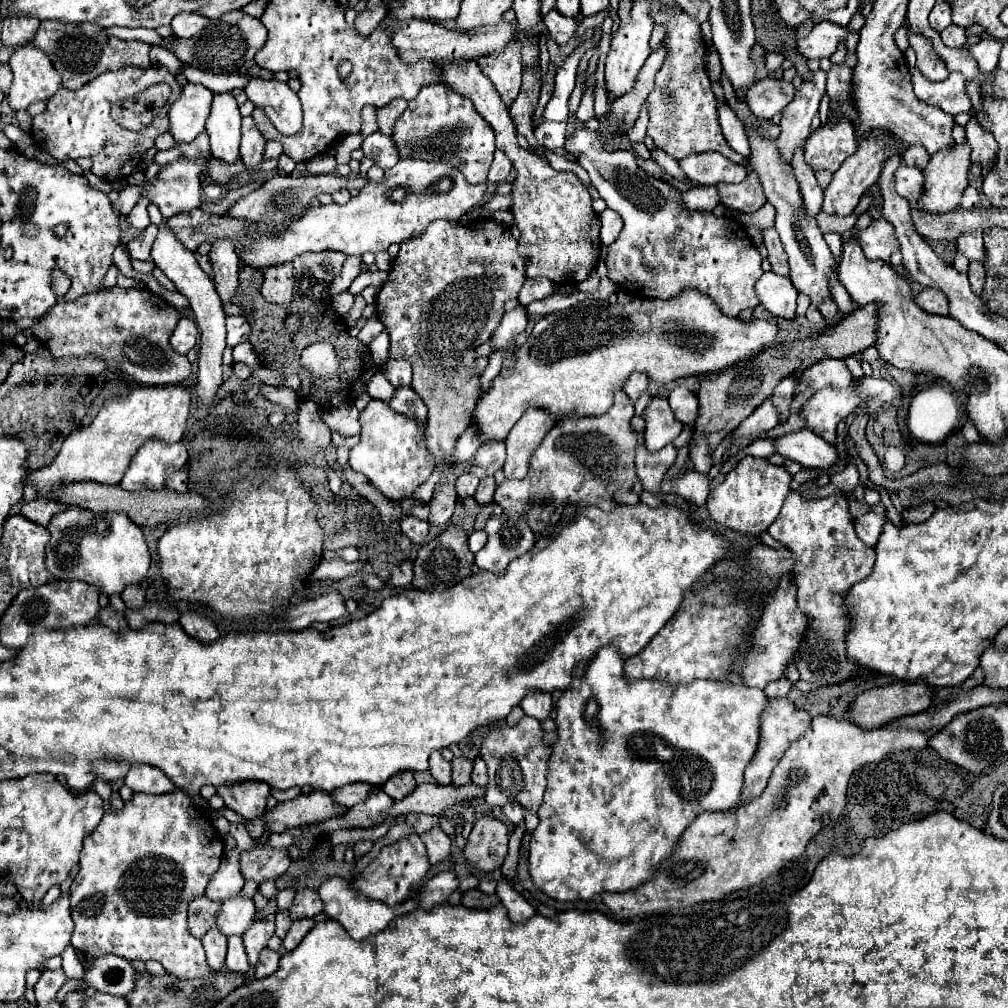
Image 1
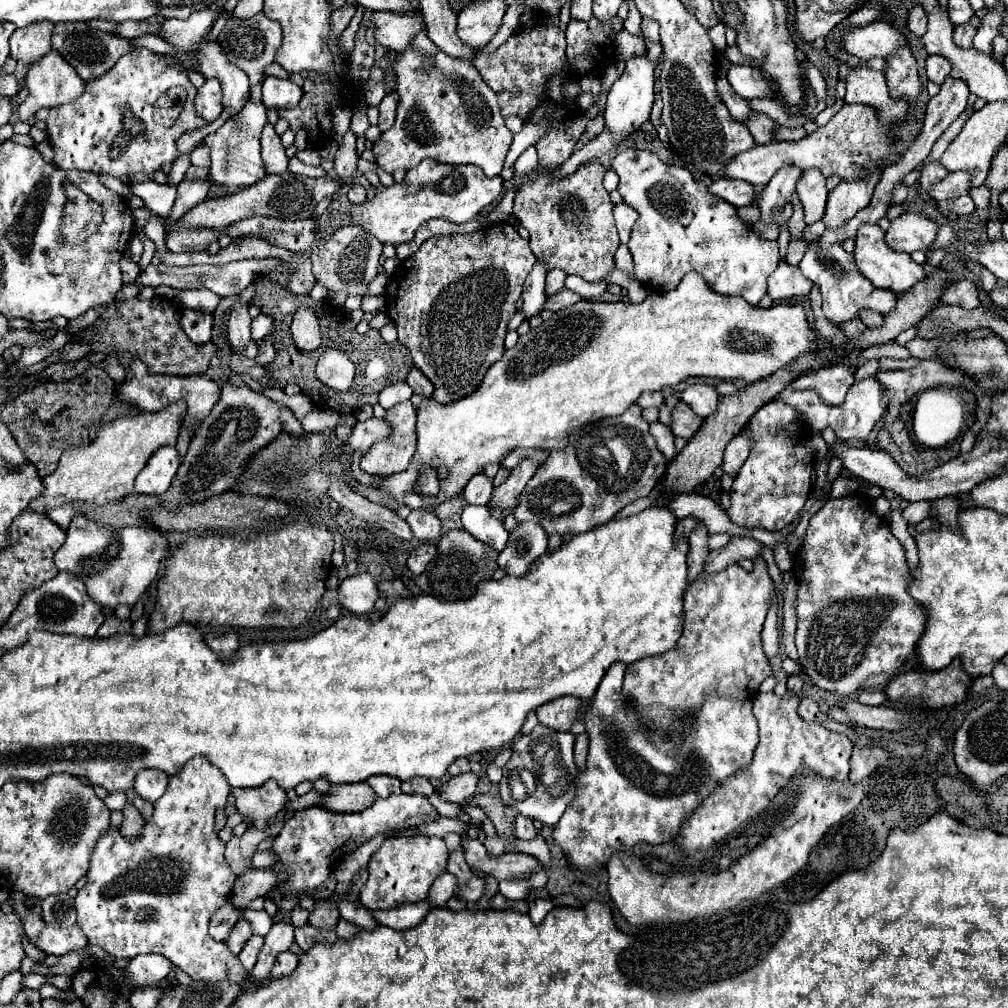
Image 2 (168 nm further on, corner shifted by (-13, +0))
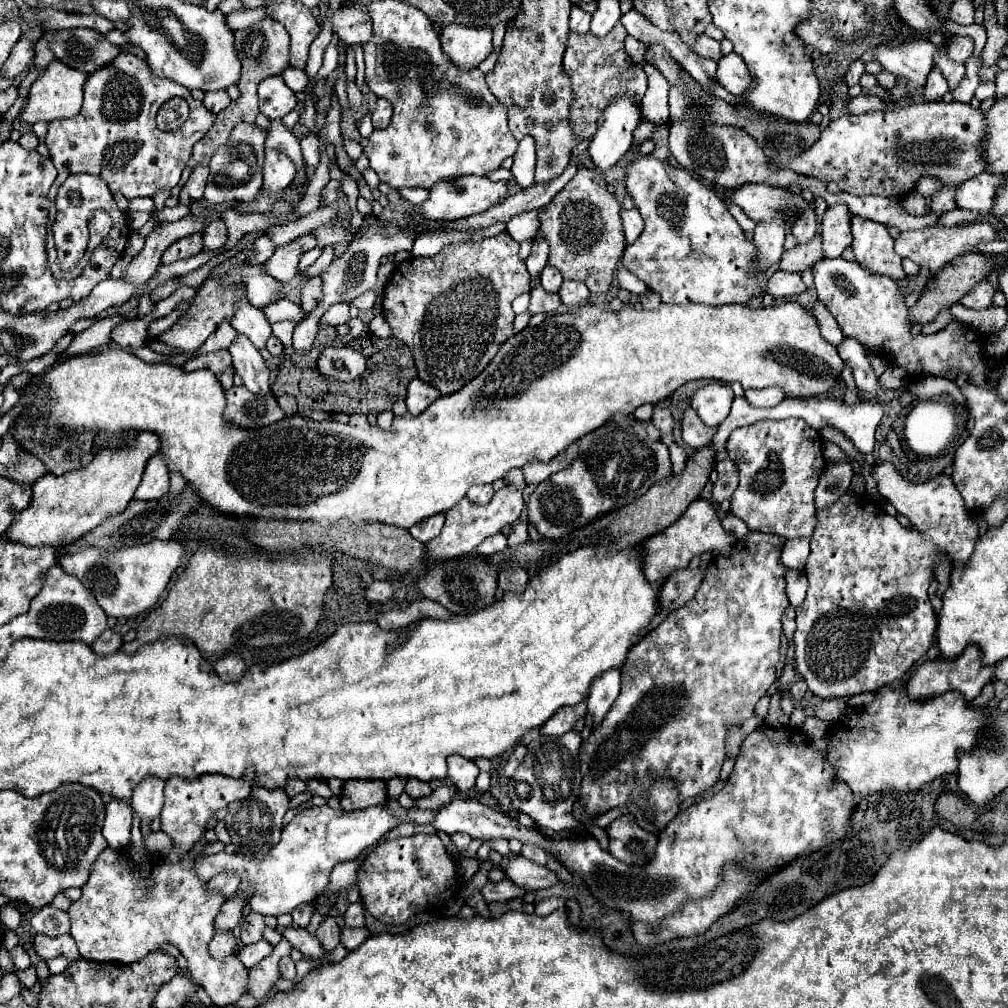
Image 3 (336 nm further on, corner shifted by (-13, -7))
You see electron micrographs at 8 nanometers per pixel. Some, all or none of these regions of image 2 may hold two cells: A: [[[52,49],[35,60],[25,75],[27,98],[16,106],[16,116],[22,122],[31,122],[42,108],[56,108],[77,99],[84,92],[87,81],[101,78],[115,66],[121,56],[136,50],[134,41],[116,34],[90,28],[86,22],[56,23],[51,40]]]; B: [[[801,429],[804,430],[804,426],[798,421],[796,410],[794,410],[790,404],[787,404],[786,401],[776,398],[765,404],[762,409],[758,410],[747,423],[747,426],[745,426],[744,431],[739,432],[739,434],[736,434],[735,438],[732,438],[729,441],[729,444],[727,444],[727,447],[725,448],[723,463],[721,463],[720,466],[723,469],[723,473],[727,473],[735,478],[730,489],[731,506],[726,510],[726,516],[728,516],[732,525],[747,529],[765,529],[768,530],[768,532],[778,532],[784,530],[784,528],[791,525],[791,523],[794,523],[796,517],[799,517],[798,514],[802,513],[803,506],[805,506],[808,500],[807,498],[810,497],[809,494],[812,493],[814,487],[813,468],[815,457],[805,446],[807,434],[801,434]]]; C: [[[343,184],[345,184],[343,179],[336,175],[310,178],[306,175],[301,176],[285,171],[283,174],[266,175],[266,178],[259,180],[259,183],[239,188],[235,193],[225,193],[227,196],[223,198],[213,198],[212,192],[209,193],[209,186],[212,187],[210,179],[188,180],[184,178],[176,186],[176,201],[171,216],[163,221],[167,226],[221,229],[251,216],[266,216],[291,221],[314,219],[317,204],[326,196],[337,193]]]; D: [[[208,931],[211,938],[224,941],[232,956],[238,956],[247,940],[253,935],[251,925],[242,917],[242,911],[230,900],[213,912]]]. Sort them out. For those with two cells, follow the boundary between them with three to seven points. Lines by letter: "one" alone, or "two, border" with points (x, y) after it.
A: two, border (52, 49), (70, 65), (85, 82)
B: two, border (743, 431), (751, 437), (751, 444), (746, 458), (734, 477)
C: two, border (211, 195), (190, 209), (176, 225)
D: two, border (242, 917), (232, 926), (224, 941)

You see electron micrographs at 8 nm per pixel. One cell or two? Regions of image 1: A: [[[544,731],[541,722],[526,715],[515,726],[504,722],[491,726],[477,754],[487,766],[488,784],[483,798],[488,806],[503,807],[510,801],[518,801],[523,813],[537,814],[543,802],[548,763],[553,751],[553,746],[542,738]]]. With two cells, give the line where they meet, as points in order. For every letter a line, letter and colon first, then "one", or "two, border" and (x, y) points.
A: one

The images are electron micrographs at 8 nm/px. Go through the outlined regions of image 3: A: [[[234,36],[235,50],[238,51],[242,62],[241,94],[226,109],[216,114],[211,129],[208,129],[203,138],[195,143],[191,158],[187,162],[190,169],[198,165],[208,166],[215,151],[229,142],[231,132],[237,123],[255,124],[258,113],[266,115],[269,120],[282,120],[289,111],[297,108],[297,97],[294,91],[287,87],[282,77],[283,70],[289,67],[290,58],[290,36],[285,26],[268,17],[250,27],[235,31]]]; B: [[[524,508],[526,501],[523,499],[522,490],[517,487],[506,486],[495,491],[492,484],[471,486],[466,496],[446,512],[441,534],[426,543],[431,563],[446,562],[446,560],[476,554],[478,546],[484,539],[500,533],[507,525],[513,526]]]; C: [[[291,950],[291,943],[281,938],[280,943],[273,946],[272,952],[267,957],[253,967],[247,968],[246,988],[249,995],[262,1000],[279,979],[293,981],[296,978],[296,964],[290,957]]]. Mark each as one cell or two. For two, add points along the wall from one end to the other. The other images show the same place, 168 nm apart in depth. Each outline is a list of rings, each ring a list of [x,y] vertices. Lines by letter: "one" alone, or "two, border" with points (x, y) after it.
A: two, border (281, 74), (267, 76), (257, 86), (257, 104), (260, 112)
B: two, border (496, 491), (485, 504), (477, 504), (466, 495)
C: two, border (289, 956), (285, 955), (278, 962), (282, 977)

